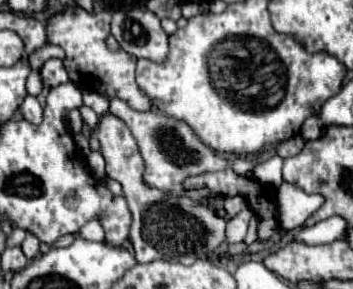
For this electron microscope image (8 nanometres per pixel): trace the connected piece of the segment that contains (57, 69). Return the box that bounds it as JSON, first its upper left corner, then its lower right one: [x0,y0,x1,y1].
[40,58,68,88]

